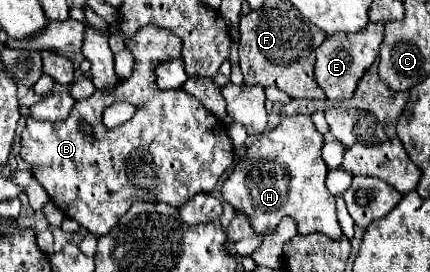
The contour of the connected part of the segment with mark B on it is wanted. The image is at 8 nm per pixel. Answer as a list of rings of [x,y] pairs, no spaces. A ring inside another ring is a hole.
[[[144,27],[136,37],[128,41],[124,39],[124,43],[136,57],[136,69],[130,79],[120,81],[110,95],[96,91],[90,99],[76,101],[68,119],[64,121],[36,121],[28,117],[26,129],[22,133],[22,157],[26,163],[30,163],[36,181],[46,189],[48,197],[64,211],[66,217],[76,219],[94,235],[106,235],[136,201],[164,201],[168,205],[180,207],[192,199],[192,195],[212,191],[220,175],[234,163],[234,149],[220,119],[216,119],[200,105],[196,97],[188,95],[186,91],[160,91],[156,87],[154,65],[164,59],[180,57],[180,39],[160,27]],[[112,103],[132,103],[136,113],[130,121],[126,121],[126,125],[108,129],[102,123],[102,113]],[[80,123],[88,123],[94,135],[82,133]]]

